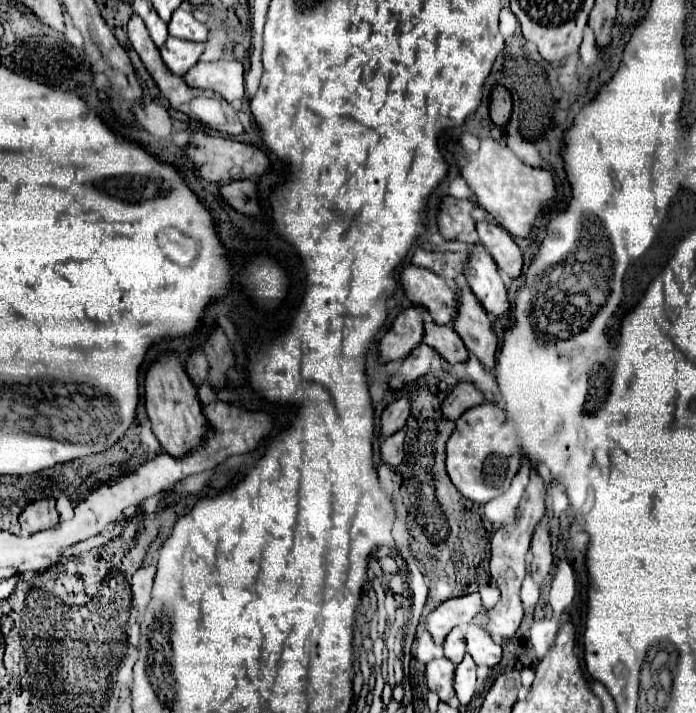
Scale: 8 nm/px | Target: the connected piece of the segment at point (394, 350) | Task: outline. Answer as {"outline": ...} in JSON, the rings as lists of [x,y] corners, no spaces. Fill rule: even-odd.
{"outline":[[[409,306],[395,318],[385,338],[379,340],[381,364],[403,360],[423,340],[423,314],[423,306]]]}

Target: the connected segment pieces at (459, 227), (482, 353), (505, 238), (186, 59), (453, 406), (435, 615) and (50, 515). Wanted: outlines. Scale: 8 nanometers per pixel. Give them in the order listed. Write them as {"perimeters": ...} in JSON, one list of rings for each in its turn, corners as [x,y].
{"perimeters":[[[[445,196],[439,202],[439,214],[437,214],[437,226],[445,240],[455,240],[459,232],[473,232],[475,220],[471,218],[473,202],[471,200],[459,200],[453,196]]],[[[467,286],[457,288],[457,298],[459,298],[459,310],[451,322],[453,330],[461,336],[467,350],[475,354],[481,364],[495,370],[497,338],[491,330],[491,320],[487,312]]],[[[477,222],[477,234],[479,242],[489,250],[497,266],[509,274],[509,278],[517,278],[523,268],[523,256],[507,230],[495,222]]],[[[169,36],[167,42],[161,46],[161,58],[173,74],[183,76],[183,74],[187,74],[187,70],[191,66],[197,64],[199,56],[203,54],[203,48],[205,48],[203,44]]],[[[463,382],[463,384],[457,384],[453,388],[453,392],[445,398],[441,410],[443,410],[443,418],[445,420],[457,420],[465,410],[477,406],[479,402],[483,402],[483,394],[475,388],[475,384],[469,384],[469,382]]],[[[467,594],[461,598],[451,598],[427,616],[427,622],[429,622],[427,630],[431,632],[435,644],[443,644],[443,640],[447,638],[447,634],[455,626],[469,624],[479,610],[481,610],[479,594]]],[[[45,498],[45,500],[25,506],[25,510],[19,516],[19,522],[21,522],[23,532],[27,534],[37,534],[37,532],[55,528],[59,524],[59,514],[55,510],[55,498]]]]}

